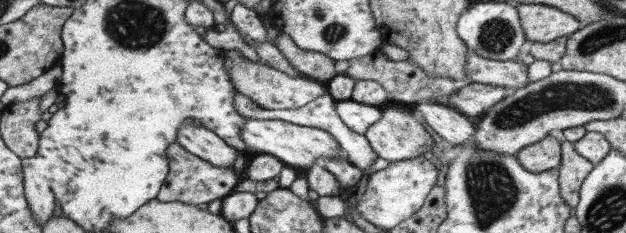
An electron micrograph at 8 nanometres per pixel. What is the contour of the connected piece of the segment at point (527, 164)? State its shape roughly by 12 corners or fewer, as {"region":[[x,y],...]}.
{"region":[[559,135],[522,148],[515,159],[533,173],[560,164]]}

